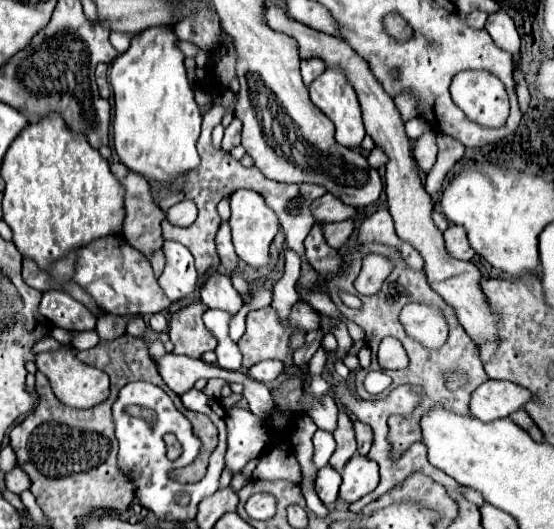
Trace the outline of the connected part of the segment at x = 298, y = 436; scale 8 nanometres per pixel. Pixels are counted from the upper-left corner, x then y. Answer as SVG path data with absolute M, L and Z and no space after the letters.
M310 415L300 417L296 423L296 429L292 433L292 443L296 447L296 457L302 465L302 475L306 479L316 479L316 467L312 467L312 435L316 433L316 423L312 421Z

